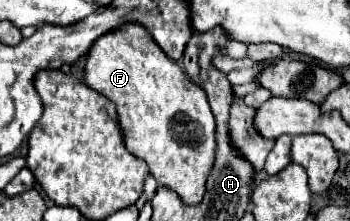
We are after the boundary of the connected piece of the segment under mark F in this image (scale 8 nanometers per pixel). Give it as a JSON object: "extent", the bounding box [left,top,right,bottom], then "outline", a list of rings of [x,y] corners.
{"extent":[85,23,215,205],"outline":[[[123,23],[119,29],[97,39],[87,53],[85,83],[117,105],[119,125],[127,149],[147,161],[149,171],[155,175],[159,185],[173,189],[189,205],[199,203],[203,199],[205,181],[215,159],[215,119],[205,91],[189,81],[183,67],[167,57],[163,49],[159,49],[147,29],[139,23]]]}

